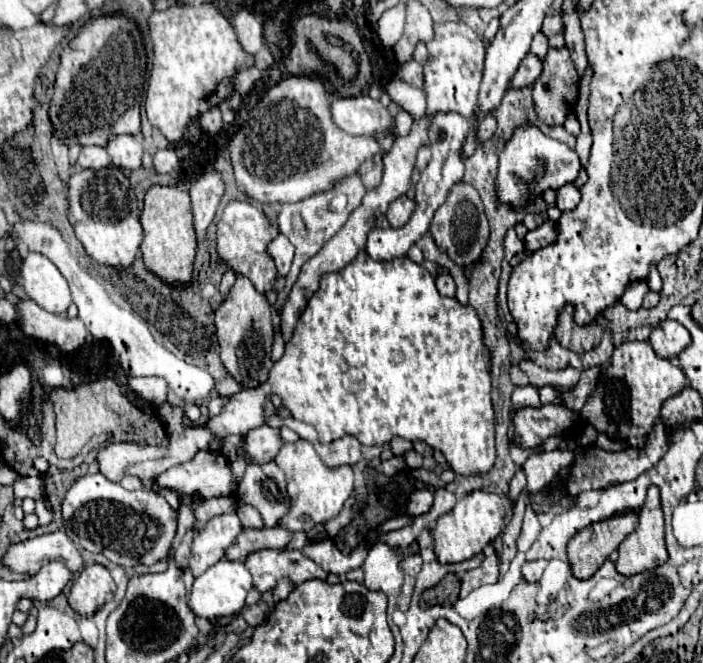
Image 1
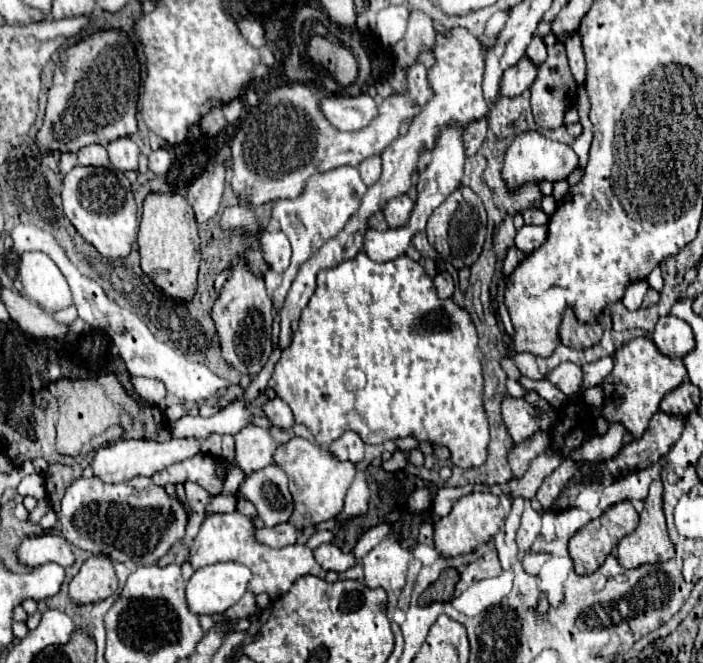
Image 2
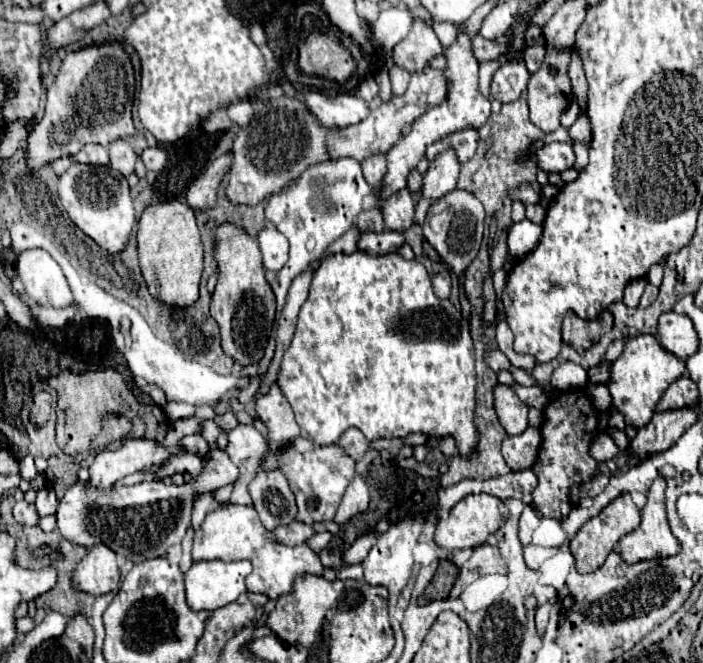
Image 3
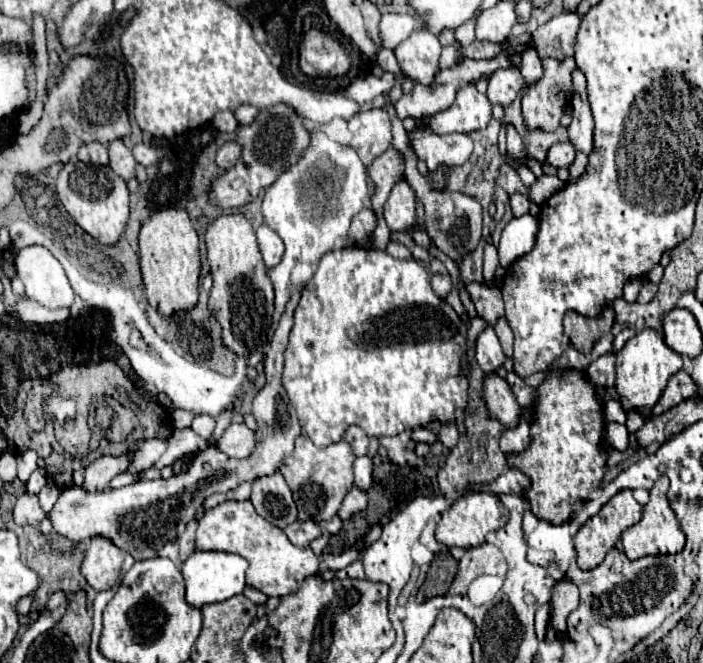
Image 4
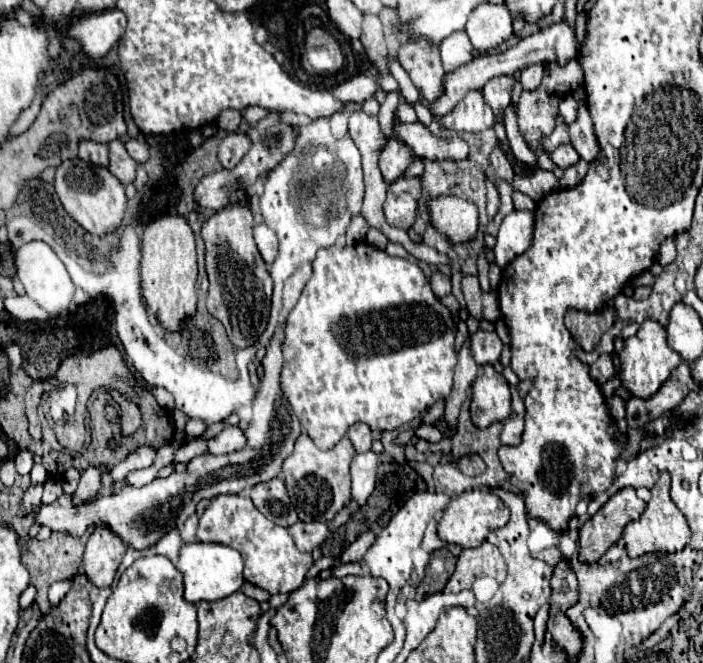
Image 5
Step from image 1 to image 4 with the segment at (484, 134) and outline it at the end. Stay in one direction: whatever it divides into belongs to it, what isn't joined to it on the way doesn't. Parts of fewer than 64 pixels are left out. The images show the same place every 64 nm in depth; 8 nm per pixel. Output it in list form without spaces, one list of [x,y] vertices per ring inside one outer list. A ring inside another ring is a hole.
[[[416,126],[412,132],[408,132],[408,138],[418,160],[424,160],[428,170],[434,170],[440,164],[460,166],[472,154],[472,140],[468,134],[438,136],[424,126]]]

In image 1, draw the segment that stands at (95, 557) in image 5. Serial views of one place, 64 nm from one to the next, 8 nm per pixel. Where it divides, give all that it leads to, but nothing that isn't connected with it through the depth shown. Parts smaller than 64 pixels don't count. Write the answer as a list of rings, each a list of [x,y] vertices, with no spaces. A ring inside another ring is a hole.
[[[88,564],[80,572],[80,576],[72,582],[68,604],[82,616],[90,616],[96,612],[98,606],[112,600],[116,592],[116,584],[102,564]]]

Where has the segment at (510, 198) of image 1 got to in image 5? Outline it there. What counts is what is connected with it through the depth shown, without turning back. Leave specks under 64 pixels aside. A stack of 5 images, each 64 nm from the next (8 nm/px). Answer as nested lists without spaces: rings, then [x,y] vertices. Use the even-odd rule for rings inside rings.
[[[564,144],[564,146],[560,146],[560,148],[556,148],[556,150],[552,152],[552,160],[554,160],[554,164],[558,164],[560,168],[570,168],[570,166],[574,166],[574,164],[580,160],[580,156],[578,156],[578,152],[574,150],[572,144]]]

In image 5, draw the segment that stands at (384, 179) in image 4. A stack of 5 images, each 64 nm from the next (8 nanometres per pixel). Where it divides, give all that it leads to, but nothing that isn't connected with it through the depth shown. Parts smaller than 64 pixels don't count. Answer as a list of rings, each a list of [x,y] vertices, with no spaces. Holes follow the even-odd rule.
[[[390,138],[386,148],[380,154],[380,170],[382,170],[384,180],[388,184],[394,182],[414,160],[418,160],[418,156],[414,154],[414,150],[408,144],[404,144],[396,138]]]

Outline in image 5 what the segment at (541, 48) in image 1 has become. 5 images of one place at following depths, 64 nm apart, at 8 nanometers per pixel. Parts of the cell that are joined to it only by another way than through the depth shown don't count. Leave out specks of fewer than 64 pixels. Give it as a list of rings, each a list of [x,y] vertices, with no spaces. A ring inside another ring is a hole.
[[[532,64],[520,74],[520,84],[524,86],[524,90],[536,90],[540,86],[540,82],[542,82],[542,76],[544,76],[542,66],[540,64]]]

